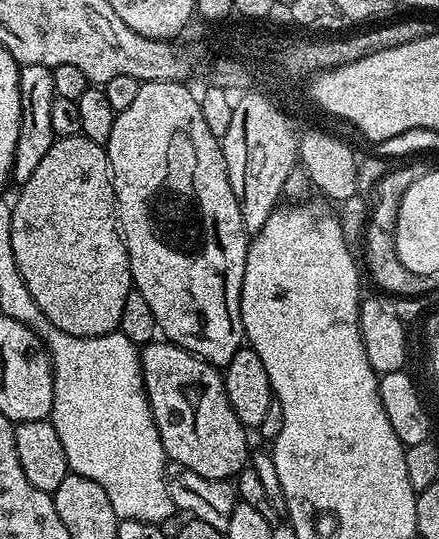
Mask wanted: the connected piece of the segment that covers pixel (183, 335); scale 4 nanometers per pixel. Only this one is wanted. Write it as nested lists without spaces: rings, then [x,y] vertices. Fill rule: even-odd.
[[[148,80],[140,83],[140,91],[128,110],[117,113],[112,126],[110,141],[104,145],[106,158],[110,161],[110,174],[114,181],[114,194],[116,197],[116,215],[120,225],[122,239],[126,241],[126,253],[130,259],[130,278],[133,287],[148,302],[152,314],[156,314],[158,331],[172,344],[179,344],[194,356],[215,366],[225,366],[238,349],[243,347],[244,333],[242,331],[242,283],[244,282],[244,266],[246,265],[246,250],[248,247],[248,233],[240,206],[236,202],[236,194],[232,194],[232,186],[228,182],[228,170],[222,157],[222,145],[219,137],[208,130],[204,122],[202,105],[199,97],[194,96],[186,89],[185,83],[173,80],[172,82],[156,82]]]

